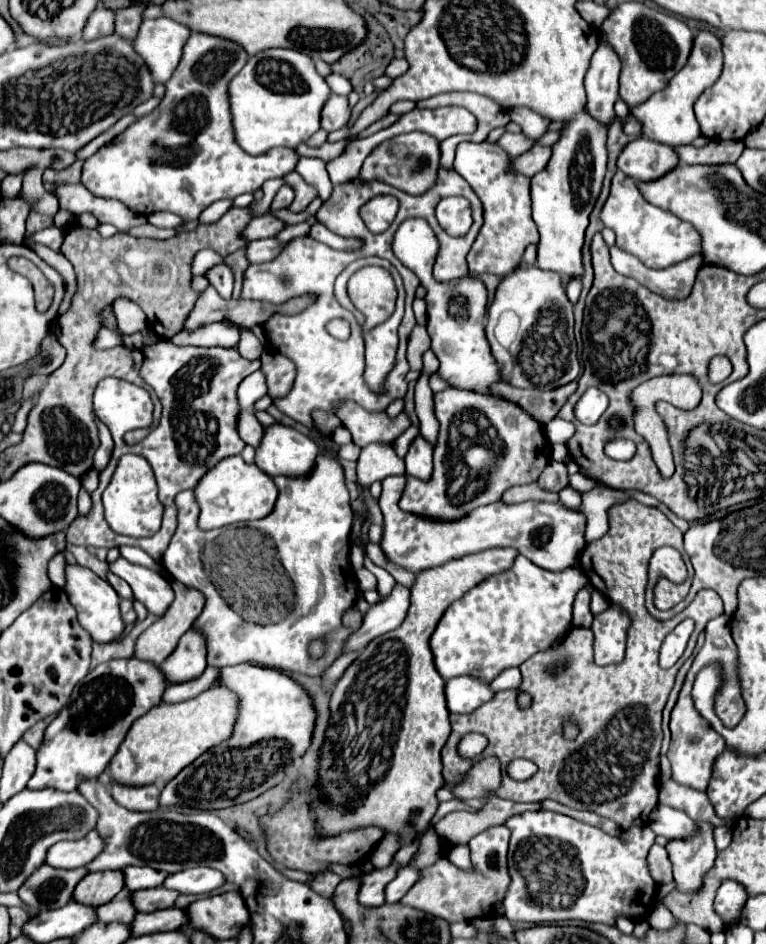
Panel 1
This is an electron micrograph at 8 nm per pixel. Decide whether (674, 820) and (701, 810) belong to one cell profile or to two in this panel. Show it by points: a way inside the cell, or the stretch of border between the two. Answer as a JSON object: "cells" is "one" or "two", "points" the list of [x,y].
{"cells":"two","points":[[659,804],[668,807],[673,807],[674,809],[680,811],[685,811],[686,815],[688,815],[690,819],[693,819],[695,822],[697,822]]}

